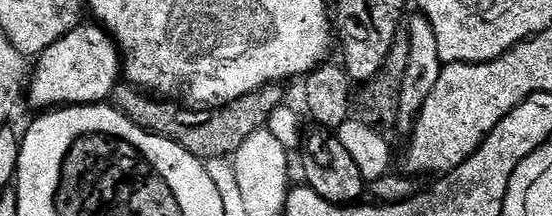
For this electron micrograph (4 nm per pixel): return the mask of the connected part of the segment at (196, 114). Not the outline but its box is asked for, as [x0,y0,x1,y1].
[108,83,284,163]

